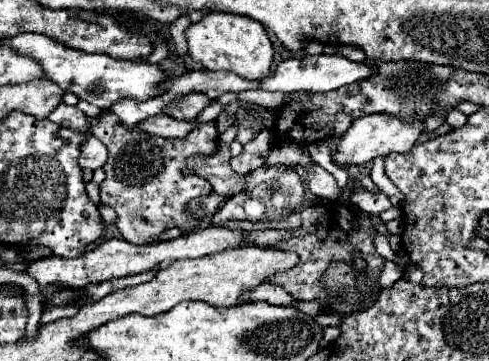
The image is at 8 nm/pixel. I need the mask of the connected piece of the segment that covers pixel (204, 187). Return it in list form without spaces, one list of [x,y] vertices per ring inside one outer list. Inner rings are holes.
[[[101,112],[99,116],[91,118],[91,134],[99,138],[109,150],[109,158],[103,166],[107,176],[101,182],[101,202],[115,208],[115,226],[127,242],[155,242],[157,236],[171,226],[177,226],[181,232],[191,232],[199,228],[201,220],[193,216],[187,206],[193,198],[207,196],[209,184],[195,174],[181,178],[181,170],[187,156],[199,152],[215,152],[219,144],[215,122],[199,124],[199,128],[195,128],[185,138],[161,138],[147,134],[137,126],[125,128],[113,112]]]

